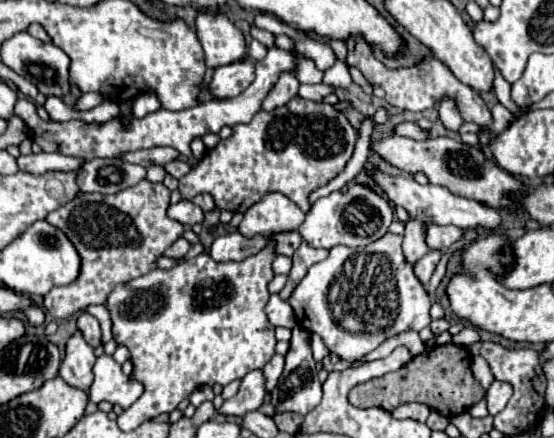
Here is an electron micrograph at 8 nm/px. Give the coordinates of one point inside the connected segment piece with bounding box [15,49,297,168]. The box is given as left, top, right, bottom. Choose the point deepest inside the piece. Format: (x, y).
(176, 129)

